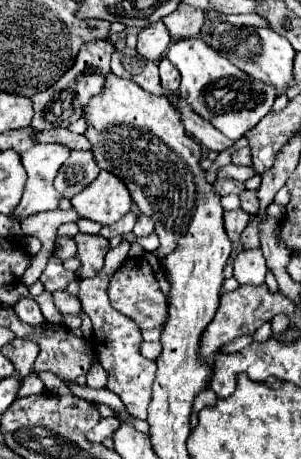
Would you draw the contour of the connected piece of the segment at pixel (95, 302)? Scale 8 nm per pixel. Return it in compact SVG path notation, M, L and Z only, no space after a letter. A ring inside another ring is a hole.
M125 240L117 248L111 248L105 256L103 270L95 278L85 278L79 282L81 284L79 300L81 300L83 312L93 322L93 334L95 334L96 340L101 343L93 349L97 354L99 364L109 374L107 388L123 400L123 404L127 406L127 410L133 416L147 418L148 406L151 402L151 384L155 380L155 362L151 362L139 354L139 346L143 342L139 326L131 318L127 318L121 312L117 312L115 308L111 308L109 296L107 296L107 284L111 282L111 276L123 266L123 260L127 260L127 256L129 256L127 252L129 252L129 242L125 242Z

